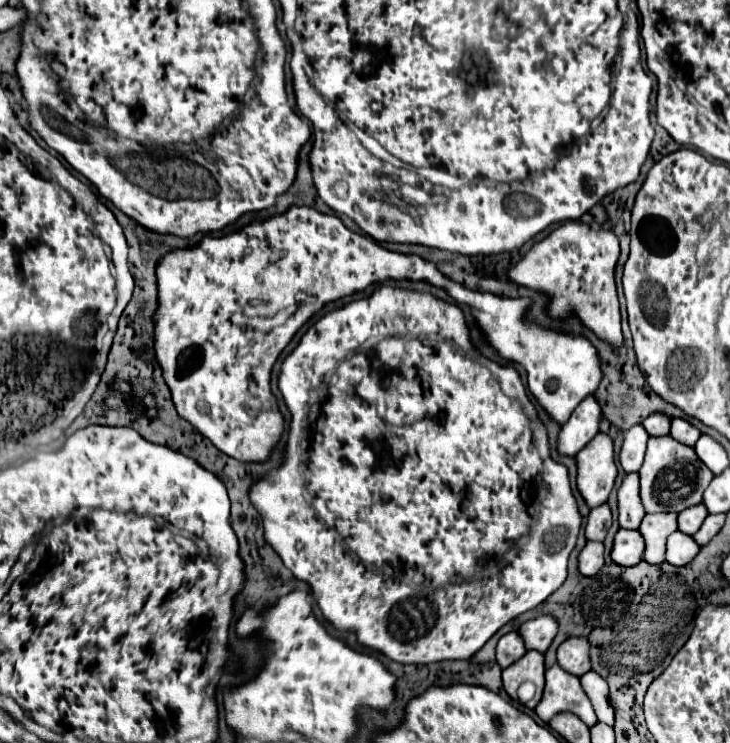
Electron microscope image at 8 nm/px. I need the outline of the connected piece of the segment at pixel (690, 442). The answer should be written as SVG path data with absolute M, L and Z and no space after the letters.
M673 419L671 421L671 433L669 433L675 441L687 445L687 447L693 447L699 439L699 431L697 427L693 427L691 423L683 421L683 419Z

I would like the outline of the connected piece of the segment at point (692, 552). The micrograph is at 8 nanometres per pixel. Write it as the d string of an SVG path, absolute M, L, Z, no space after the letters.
M675 531L673 535L669 535L667 539L667 555L665 561L673 567L683 567L689 561L693 561L693 557L699 553L699 545L693 541L691 535L679 533Z

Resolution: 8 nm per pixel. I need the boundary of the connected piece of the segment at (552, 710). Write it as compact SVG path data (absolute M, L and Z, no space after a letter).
M553 665L545 673L545 691L539 705L535 707L535 713L543 723L549 723L553 715L563 711L577 715L587 727L593 727L597 723L593 705L581 691L579 679L563 671L559 665Z

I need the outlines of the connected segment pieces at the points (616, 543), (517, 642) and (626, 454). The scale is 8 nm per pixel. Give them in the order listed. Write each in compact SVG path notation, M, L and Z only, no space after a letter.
M619 529L613 539L611 561L621 567L633 567L641 561L643 551L645 551L645 541L639 531Z
M515 631L503 635L497 643L497 663L501 665L501 669L505 669L511 663L515 663L517 659L521 659L523 653L525 653L525 645L523 645L519 633L515 633Z
M635 425L629 431L625 431L623 447L619 451L619 463L627 473L637 473L643 465L643 455L645 455L645 445L647 445L649 435L645 433L643 425Z

